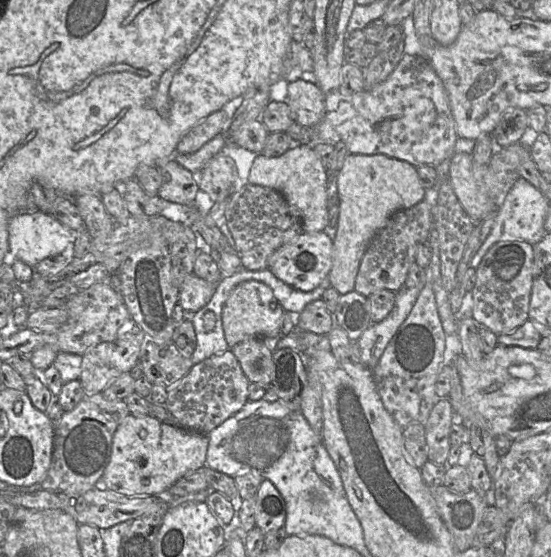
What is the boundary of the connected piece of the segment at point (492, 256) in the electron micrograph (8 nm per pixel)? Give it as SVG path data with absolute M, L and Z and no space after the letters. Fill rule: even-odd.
M499 241L481 259L476 271L472 318L495 334L508 333L528 320L533 283L533 245L520 241Z

